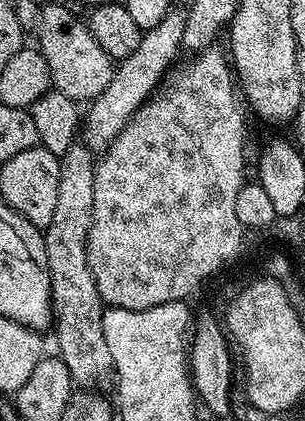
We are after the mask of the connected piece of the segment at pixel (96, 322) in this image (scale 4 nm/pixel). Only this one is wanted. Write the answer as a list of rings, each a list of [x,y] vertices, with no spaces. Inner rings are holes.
[[[75,142],[73,146],[66,151],[66,155],[61,157],[60,163],[62,165],[62,173],[58,179],[58,193],[56,194],[56,211],[52,213],[52,222],[44,229],[44,239],[46,242],[46,257],[48,258],[48,274],[50,275],[50,311],[52,313],[52,333],[54,332],[54,340],[58,343],[56,349],[57,355],[62,360],[64,366],[68,368],[68,374],[71,381],[75,385],[90,384],[93,380],[101,378],[105,372],[111,371],[112,365],[110,363],[110,355],[108,354],[108,342],[104,342],[104,322],[102,321],[103,303],[100,294],[96,290],[96,282],[92,278],[92,270],[88,266],[88,254],[86,253],[86,239],[88,238],[88,230],[92,222],[92,206],[94,205],[94,170],[95,161],[92,159],[92,152],[87,148],[85,143]]]

